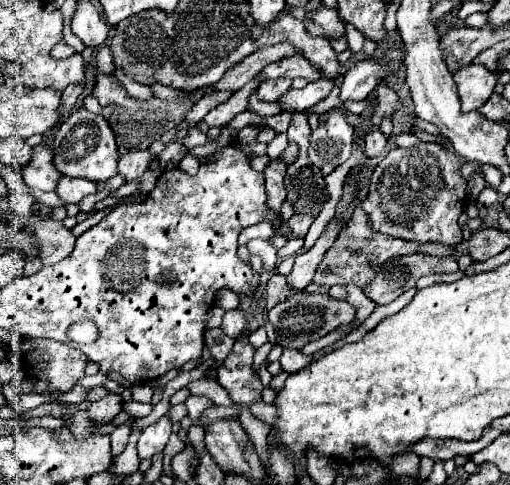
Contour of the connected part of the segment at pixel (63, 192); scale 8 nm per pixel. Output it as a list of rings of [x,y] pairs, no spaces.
[[[64,176],[58,182],[56,194],[60,196],[62,202],[70,202],[70,204],[78,204],[84,196],[88,194],[96,194],[96,184],[86,180],[86,178],[68,178]]]

